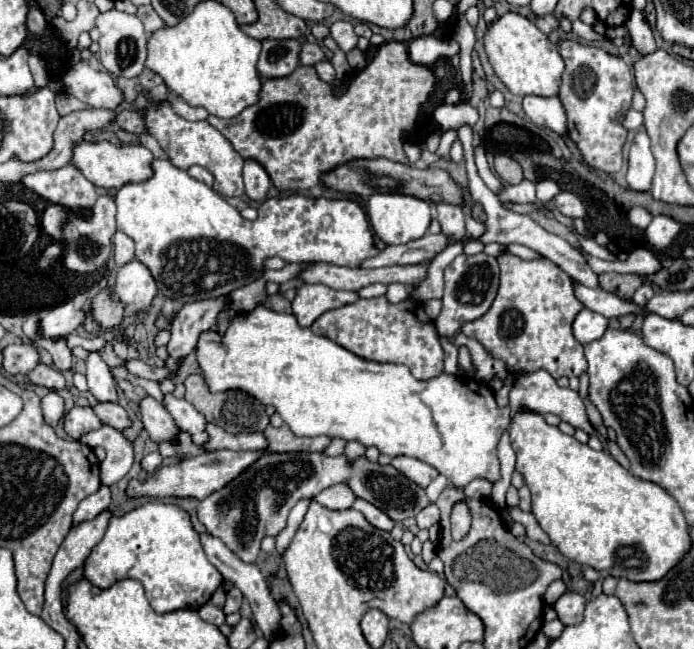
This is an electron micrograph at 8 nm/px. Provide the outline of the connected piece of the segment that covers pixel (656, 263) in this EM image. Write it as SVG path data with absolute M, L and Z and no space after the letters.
M638 248L632 250L626 262L606 262L606 260L598 260L588 256L588 262L592 266L594 272L602 274L602 272L630 272L630 274L656 274L660 270L660 260L656 258L656 254L648 248Z

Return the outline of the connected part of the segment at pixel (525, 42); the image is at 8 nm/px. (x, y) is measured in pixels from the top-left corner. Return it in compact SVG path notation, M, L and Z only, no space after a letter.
M506 12L496 18L484 34L484 50L488 60L512 94L536 94L536 96L556 96L560 86L560 76L564 70L564 60L558 54L554 42L538 30L534 22L518 12Z

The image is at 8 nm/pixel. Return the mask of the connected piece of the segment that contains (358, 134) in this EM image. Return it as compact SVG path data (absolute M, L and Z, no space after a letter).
M386 42L380 46L378 54L374 56L376 64L372 62L364 68L350 84L350 88L342 96L332 94L332 86L322 82L314 70L314 66L298 66L290 76L264 80L270 82L270 88L262 86L260 100L246 110L242 110L236 118L220 120L210 116L210 124L220 130L234 150L242 158L258 160L266 172L270 174L274 186L280 190L308 190L320 184L320 174L356 158L388 158L394 162L408 164L408 158L402 150L404 134L410 132L416 124L420 104L428 100L434 92L436 78L434 74L420 64L414 64L408 56L408 48L404 42Z

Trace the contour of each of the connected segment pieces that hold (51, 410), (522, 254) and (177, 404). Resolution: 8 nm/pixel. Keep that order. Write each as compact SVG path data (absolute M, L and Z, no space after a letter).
M50 390L50 392L40 400L40 404L42 404L44 420L46 420L46 424L52 426L52 428L54 428L54 426L64 418L64 414L66 414L64 398L58 396L58 392L54 392L54 390Z
M508 244L506 250L512 252L514 256L518 256L518 258L522 258L522 260L532 260L532 258L538 258L538 256L540 256L538 252L530 250L530 248L526 248L526 246L520 246L520 244Z
M166 394L164 408L172 414L172 418L180 426L180 430L186 430L192 436L192 442L196 446L206 444L206 438L210 438L206 434L206 418L202 418L202 414L198 410L194 410L194 406L190 406L190 402L178 400L172 394Z

